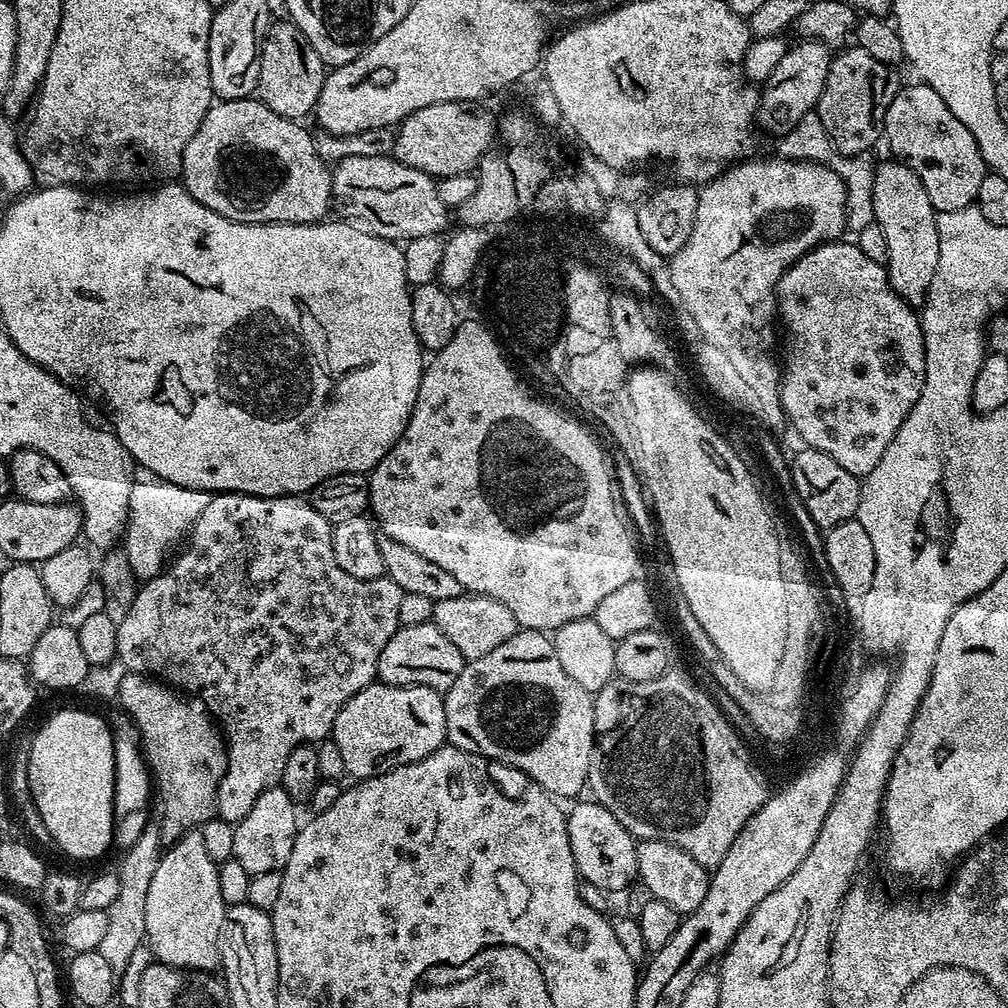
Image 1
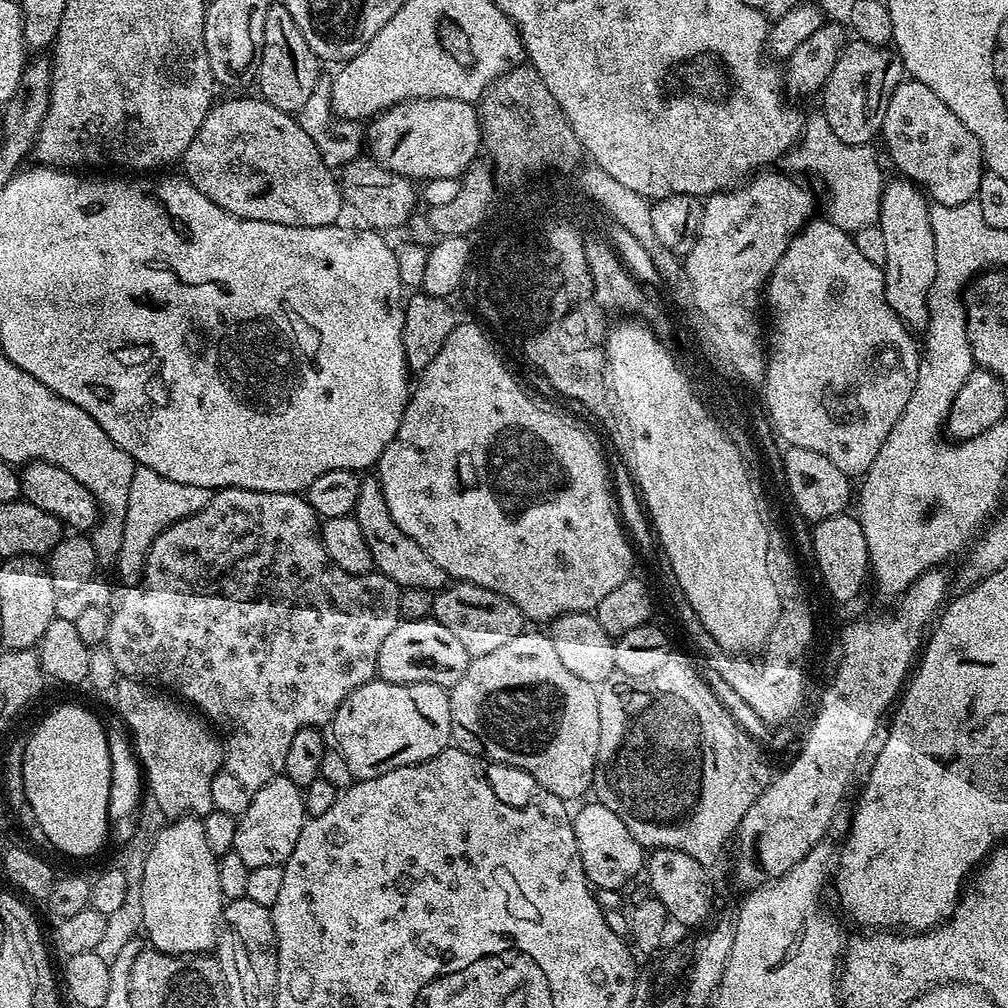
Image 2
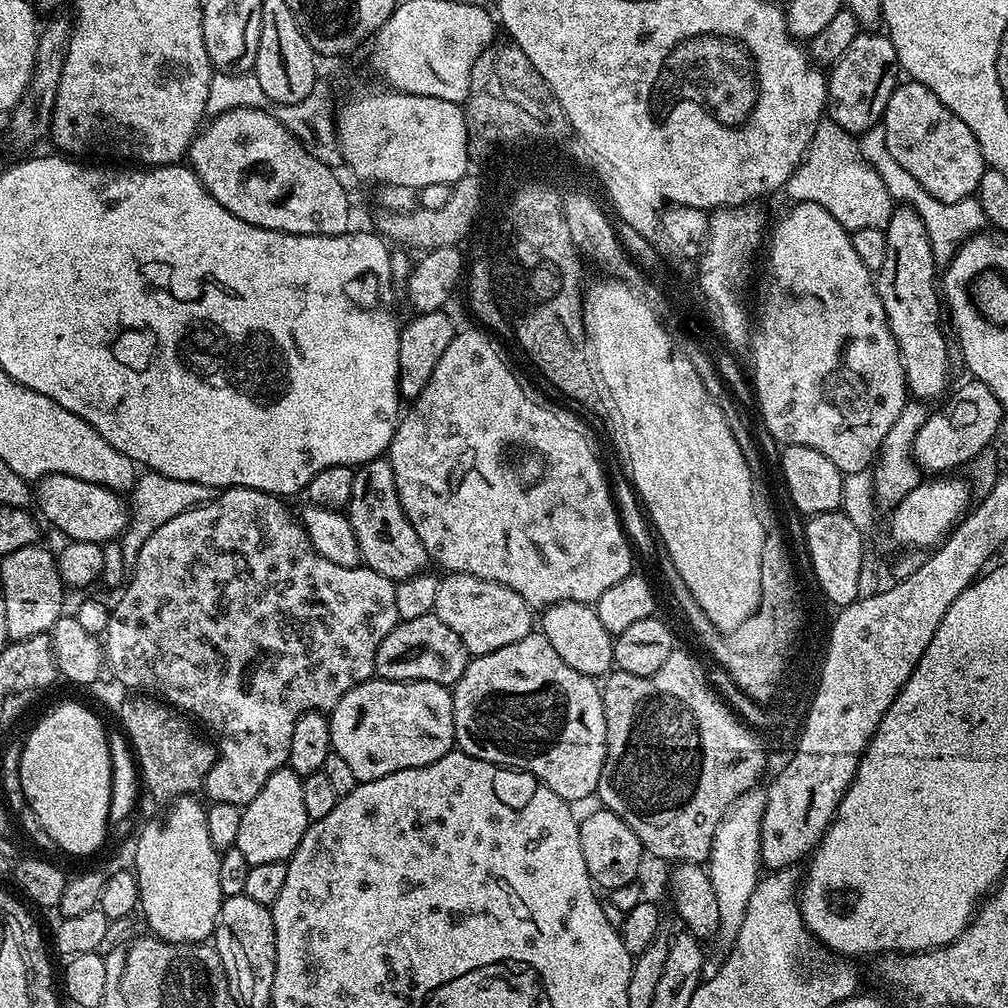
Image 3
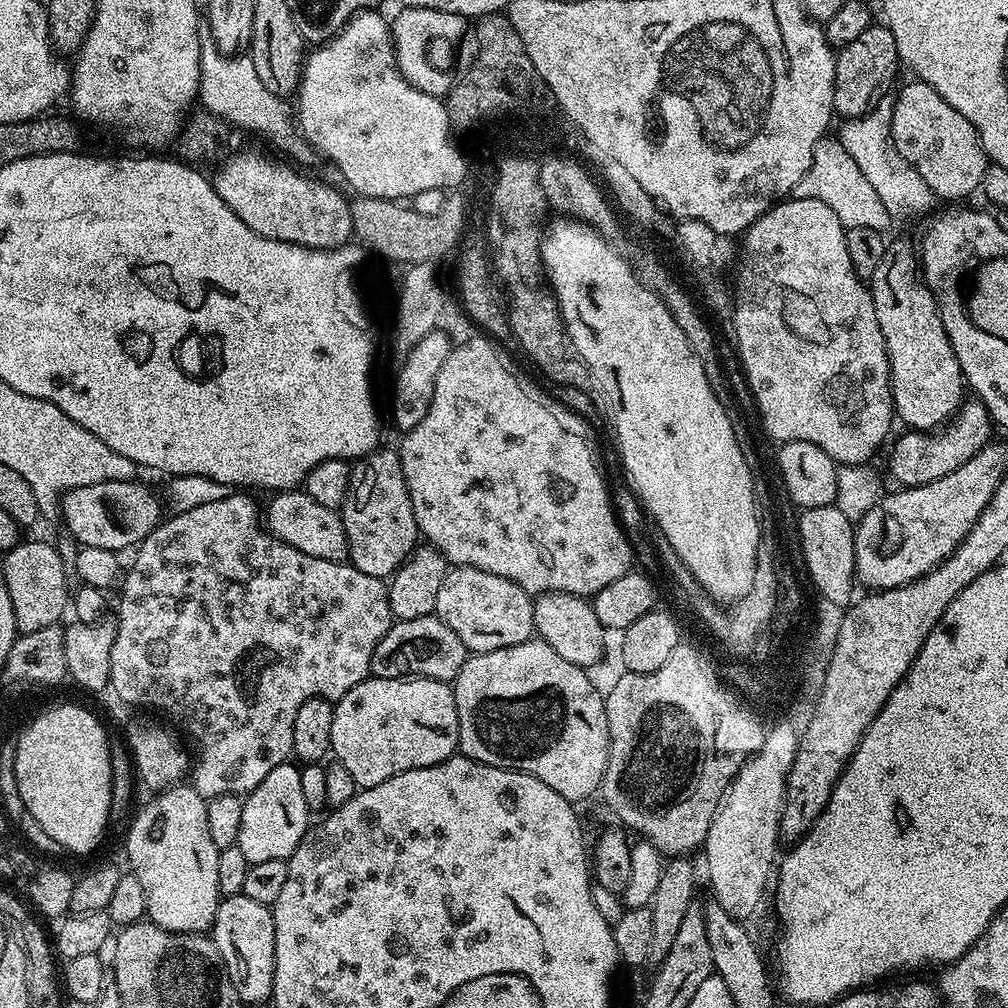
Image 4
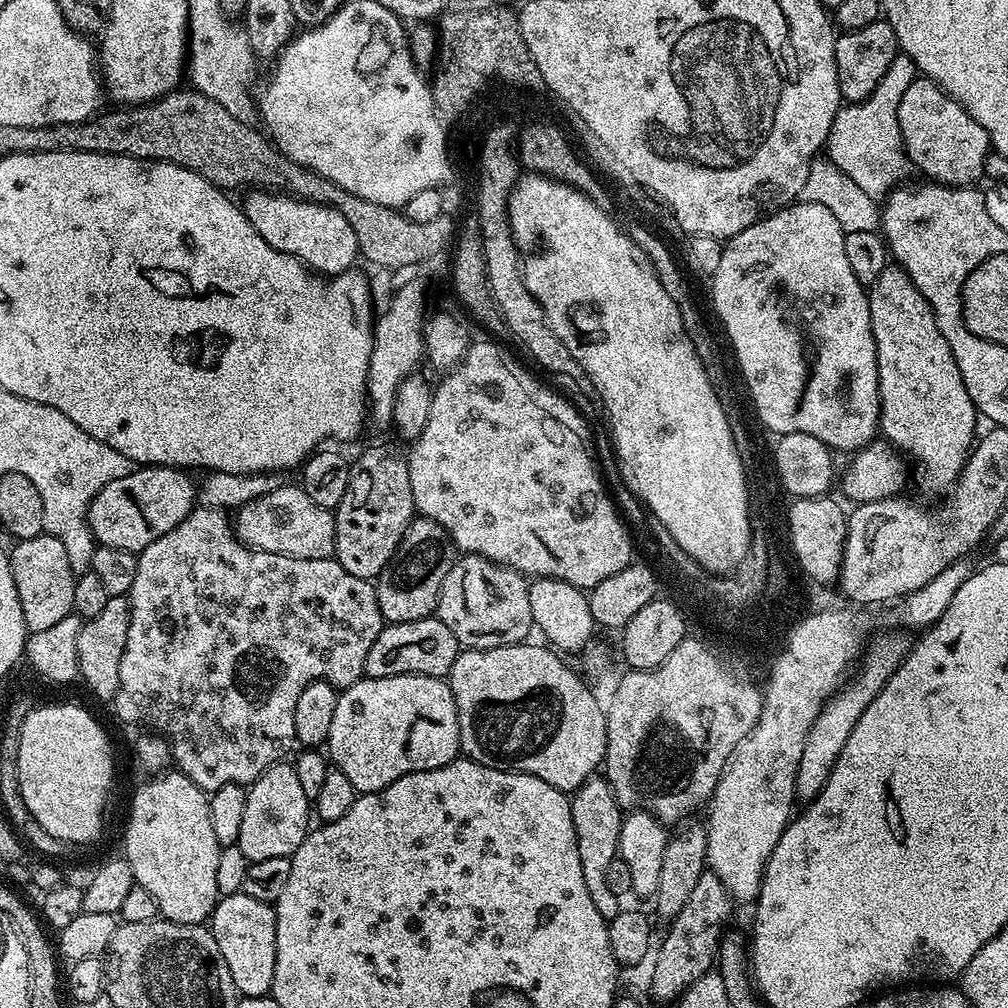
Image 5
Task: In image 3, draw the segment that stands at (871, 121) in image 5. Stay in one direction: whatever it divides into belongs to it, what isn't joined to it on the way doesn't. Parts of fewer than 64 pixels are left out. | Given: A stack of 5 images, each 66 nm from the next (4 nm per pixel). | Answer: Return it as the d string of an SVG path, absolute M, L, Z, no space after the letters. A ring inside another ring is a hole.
M877 126L863 133L859 137L858 143L862 150L862 158L866 158L866 162L870 162L870 166L878 174L878 178L882 178L893 201L904 206L911 206L922 218L937 265L947 265L956 249L968 237L977 235L983 229L980 227L985 227L984 211L976 196L968 196L958 202L938 202L938 198L934 198L926 190L922 190L922 186L918 186L915 178L907 170L902 170L902 165L893 158L890 150L886 150L886 134L883 127Z

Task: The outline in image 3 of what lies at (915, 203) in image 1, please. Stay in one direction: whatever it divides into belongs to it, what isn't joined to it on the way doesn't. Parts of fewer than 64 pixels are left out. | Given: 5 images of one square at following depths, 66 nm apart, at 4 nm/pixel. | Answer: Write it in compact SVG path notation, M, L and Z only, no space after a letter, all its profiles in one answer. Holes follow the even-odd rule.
M911 206L893 207L884 237L886 262L882 262L874 276L878 298L882 298L890 330L904 359L908 391L917 401L929 402L935 396L943 397L948 384L948 340L940 329L942 300L938 295L938 265L926 226Z

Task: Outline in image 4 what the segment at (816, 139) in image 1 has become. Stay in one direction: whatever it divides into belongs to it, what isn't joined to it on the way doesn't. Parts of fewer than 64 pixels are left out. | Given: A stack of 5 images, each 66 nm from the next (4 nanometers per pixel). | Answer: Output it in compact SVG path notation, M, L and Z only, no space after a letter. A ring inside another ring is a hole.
M825 138L816 143L810 170L806 170L802 182L798 182L798 186L794 186L792 196L814 198L818 202L830 206L830 210L834 210L834 214L838 214L838 222L842 222L845 229L867 226L869 230L887 233L892 220L894 221L893 213L888 212L886 206L882 206L882 198L878 198L874 186L870 186L870 182L866 182L866 174L862 174L862 170L858 170L854 158L850 158L850 154L846 154L846 150L836 138Z

